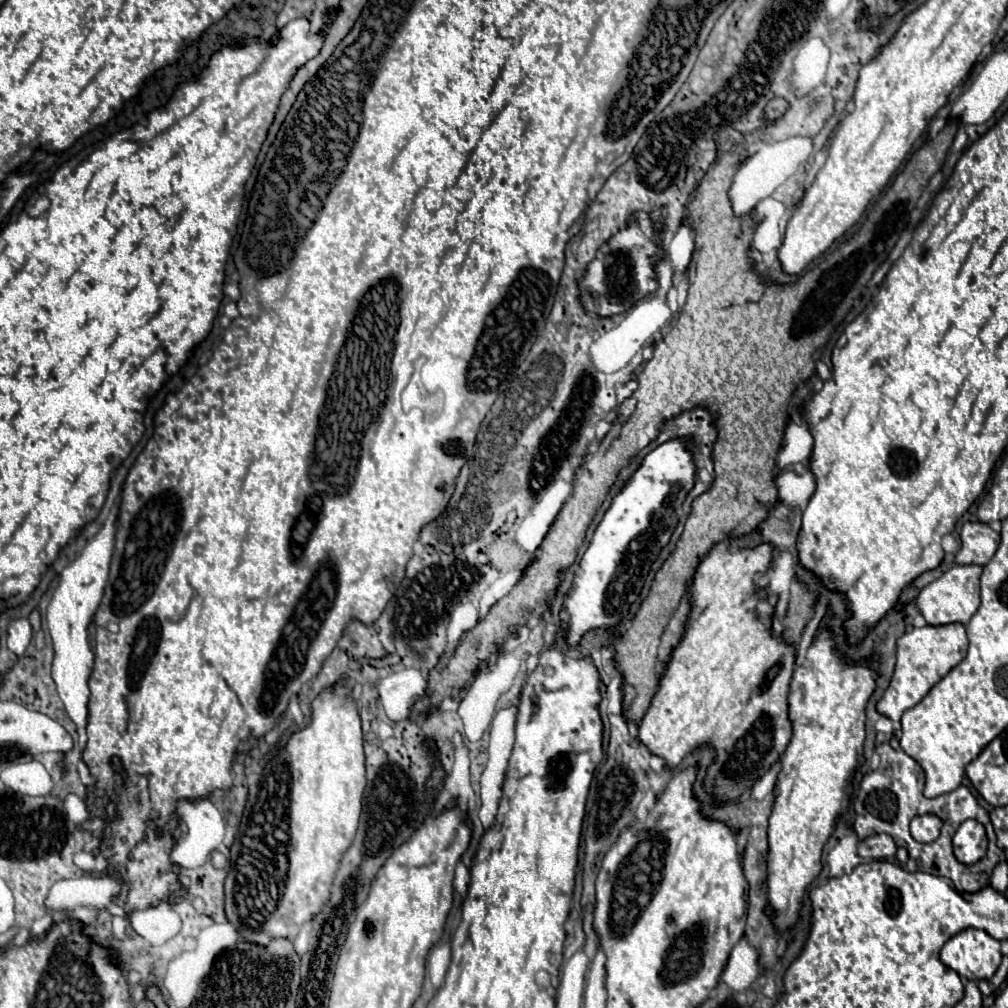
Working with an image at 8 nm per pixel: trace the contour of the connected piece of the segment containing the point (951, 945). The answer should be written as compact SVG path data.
M964 929L944 943L940 959L960 977L974 981L990 979L1002 961L1000 941L986 931Z

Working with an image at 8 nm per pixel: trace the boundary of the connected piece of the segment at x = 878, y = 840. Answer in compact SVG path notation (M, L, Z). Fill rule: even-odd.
M886 833L872 835L858 843L858 855L864 859L888 859L896 855L896 843Z

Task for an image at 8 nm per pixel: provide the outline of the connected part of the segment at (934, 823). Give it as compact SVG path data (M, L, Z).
M922 815L922 817L914 817L910 821L910 833L912 833L912 837L922 844L938 839L940 827L942 827L942 821L936 819L934 815Z

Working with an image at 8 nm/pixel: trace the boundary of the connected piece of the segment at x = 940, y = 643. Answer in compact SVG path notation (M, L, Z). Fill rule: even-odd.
M948 623L948 625L924 625L914 627L912 631L904 633L896 641L896 667L890 679L888 689L884 691L882 699L878 701L878 713L890 717L892 721L900 721L902 713L916 703L952 669L956 667L968 651L968 639L962 623Z

